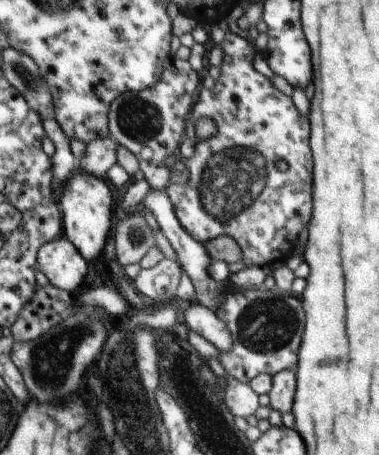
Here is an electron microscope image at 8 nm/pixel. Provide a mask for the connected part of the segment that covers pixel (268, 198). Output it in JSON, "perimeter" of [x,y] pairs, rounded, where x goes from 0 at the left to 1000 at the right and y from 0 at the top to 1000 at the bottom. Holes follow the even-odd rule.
{"perimeter":[[[604,68],[594,75],[588,90],[575,101],[588,108],[588,138],[578,145],[580,167],[567,176],[565,191],[557,191],[557,196],[530,191],[522,200],[517,224],[496,251],[488,279],[488,303],[499,303],[515,323],[509,345],[483,349],[488,365],[499,374],[499,400],[449,402],[441,411],[441,431],[456,451],[462,475],[475,495],[515,530],[541,536],[546,530],[567,525],[567,521],[588,516],[615,521],[625,538],[631,538],[636,556],[641,556],[639,582],[649,587],[699,587],[699,582],[712,582],[718,587],[749,578],[765,563],[773,563],[784,545],[789,512],[794,512],[799,499],[810,499],[810,490],[821,481],[821,371],[826,371],[826,354],[821,354],[821,327],[815,327],[815,262],[794,257],[794,248],[789,248],[773,229],[768,211],[763,213],[731,198],[715,171],[699,169],[699,165],[683,160],[668,147],[675,119],[662,95]],[[536,257],[554,259],[573,281],[570,295],[541,308],[522,305],[517,301],[517,286],[512,284],[515,268]],[[731,354],[752,354],[757,358],[757,371],[752,376],[736,376],[731,371]]]}

